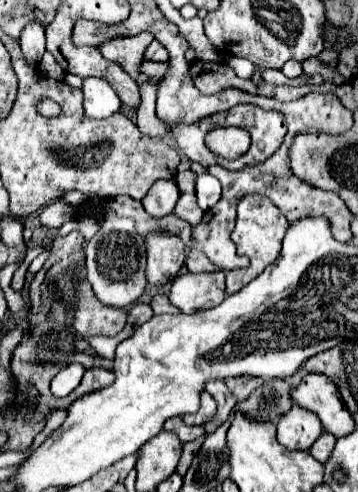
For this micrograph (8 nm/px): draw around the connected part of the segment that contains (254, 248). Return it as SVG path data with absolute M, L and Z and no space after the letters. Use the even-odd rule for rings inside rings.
M246 195L244 199L240 199L238 203L238 219L236 219L236 227L232 231L232 241L236 243L240 255L246 255L250 259L250 265L246 269L232 269L232 271L224 271L226 275L226 295L240 291L242 287L246 287L252 279L256 279L280 253L282 247L282 239L286 235L288 229L288 221L282 215L282 211L264 195Z

